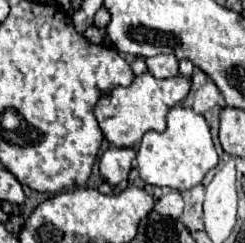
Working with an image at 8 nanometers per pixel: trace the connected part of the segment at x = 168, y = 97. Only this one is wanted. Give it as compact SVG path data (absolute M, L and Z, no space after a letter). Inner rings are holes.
M145 72L137 76L131 82L131 86L115 86L109 94L103 94L95 106L95 118L99 122L103 136L109 140L109 144L117 148L137 148L145 132L149 130L163 132L167 110L181 104L189 88L191 88L191 82L185 76L157 80L149 72Z

